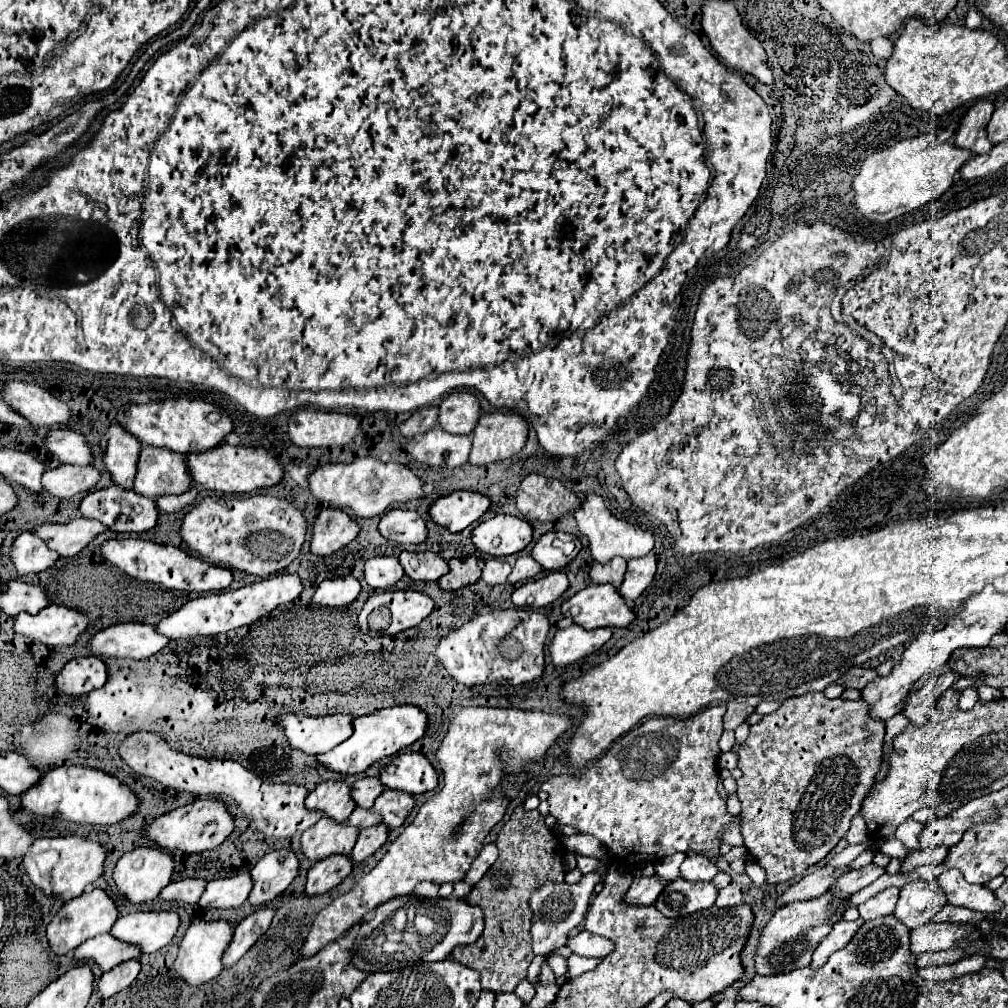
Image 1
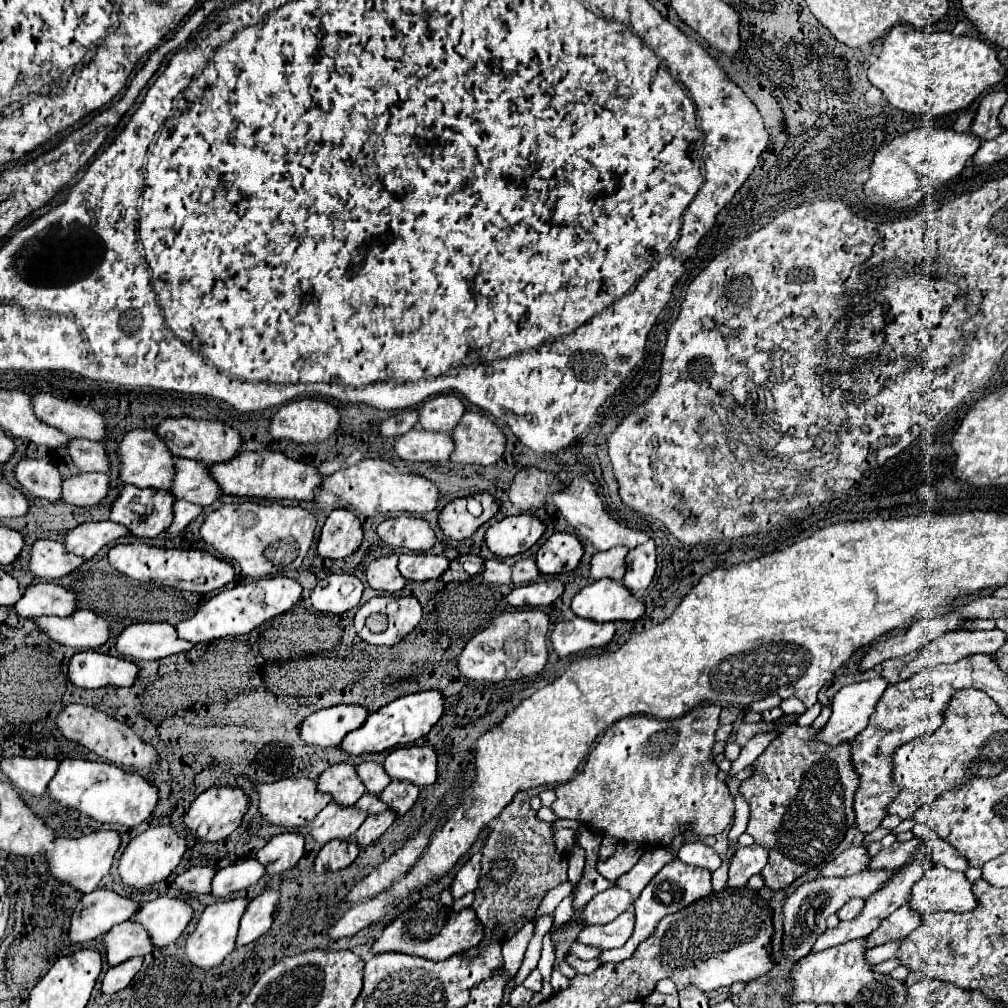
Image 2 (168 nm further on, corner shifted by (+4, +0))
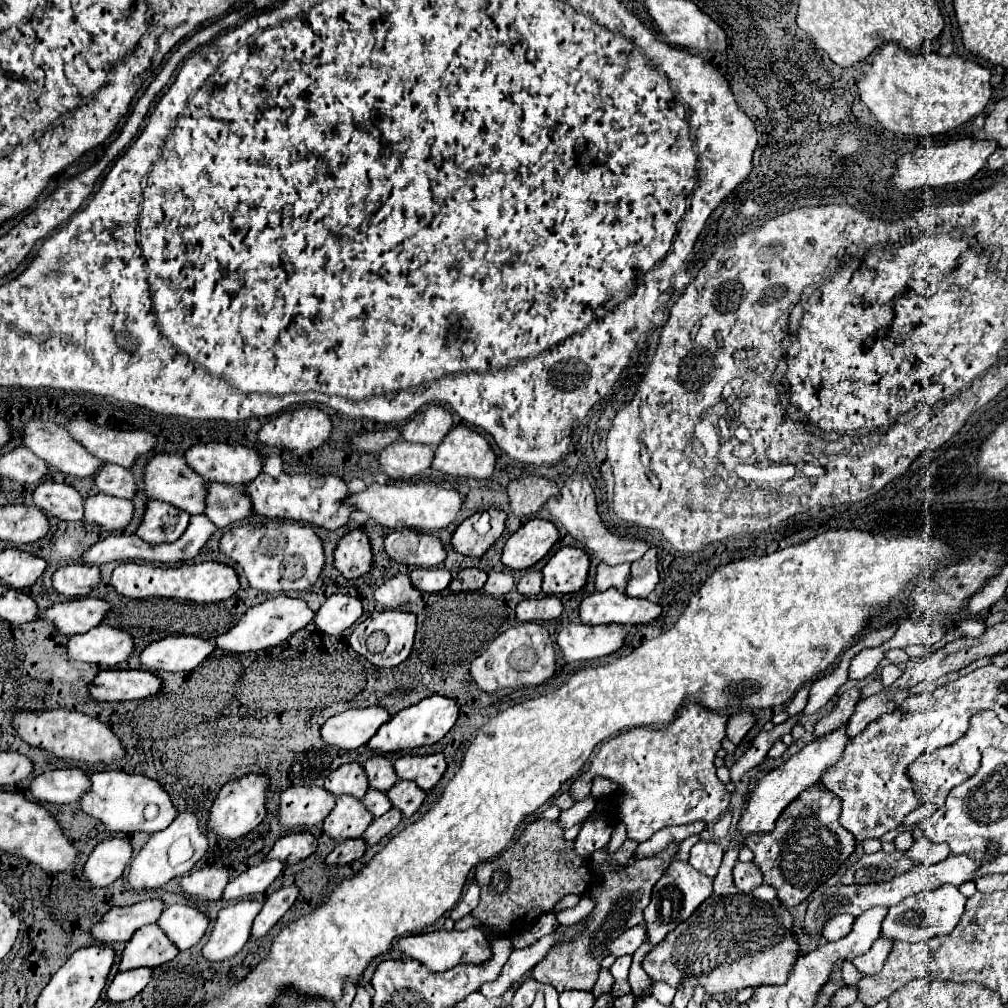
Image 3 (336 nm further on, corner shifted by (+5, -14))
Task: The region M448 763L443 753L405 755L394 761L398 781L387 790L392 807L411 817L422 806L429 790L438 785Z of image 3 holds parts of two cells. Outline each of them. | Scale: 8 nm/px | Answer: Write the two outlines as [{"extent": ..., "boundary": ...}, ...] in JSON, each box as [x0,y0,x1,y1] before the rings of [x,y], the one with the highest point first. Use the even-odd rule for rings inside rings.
[{"extent":[394,752,447,792],"boundary":[[[439,752],[431,755],[400,756],[394,761],[394,771],[398,779],[414,781],[427,792],[438,785],[447,768],[446,757]]]},{"extent":[386,779,429,818],"boundary":[[[398,779],[386,792],[392,807],[397,807],[406,818],[418,811],[429,794],[425,789],[418,787],[414,781],[402,779]]]}]

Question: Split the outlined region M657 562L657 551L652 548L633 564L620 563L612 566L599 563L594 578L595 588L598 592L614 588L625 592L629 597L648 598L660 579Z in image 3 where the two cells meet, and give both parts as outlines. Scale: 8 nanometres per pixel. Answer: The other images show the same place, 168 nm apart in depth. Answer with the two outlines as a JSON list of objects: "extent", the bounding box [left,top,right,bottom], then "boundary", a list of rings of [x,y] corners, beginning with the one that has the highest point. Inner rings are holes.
[{"extent":[624,548,660,598],"boundary":[[[652,548],[641,559],[630,564],[630,578],[624,591],[626,595],[648,598],[660,579],[657,562],[657,551]]]},{"extent":[594,563,630,592],"boundary":[[[599,563],[596,567],[597,575],[594,578],[595,588],[598,592],[614,588],[624,592],[630,578],[630,564],[620,563],[619,565],[607,565]]]}]

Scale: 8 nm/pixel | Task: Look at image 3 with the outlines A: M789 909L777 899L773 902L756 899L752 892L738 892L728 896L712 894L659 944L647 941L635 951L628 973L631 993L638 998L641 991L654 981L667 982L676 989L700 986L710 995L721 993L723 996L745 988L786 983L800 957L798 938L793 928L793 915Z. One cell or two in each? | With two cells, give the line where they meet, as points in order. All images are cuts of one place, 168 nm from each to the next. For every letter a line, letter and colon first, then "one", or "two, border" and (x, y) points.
A: two, border (657, 944), (641, 961), (641, 967), (653, 981)

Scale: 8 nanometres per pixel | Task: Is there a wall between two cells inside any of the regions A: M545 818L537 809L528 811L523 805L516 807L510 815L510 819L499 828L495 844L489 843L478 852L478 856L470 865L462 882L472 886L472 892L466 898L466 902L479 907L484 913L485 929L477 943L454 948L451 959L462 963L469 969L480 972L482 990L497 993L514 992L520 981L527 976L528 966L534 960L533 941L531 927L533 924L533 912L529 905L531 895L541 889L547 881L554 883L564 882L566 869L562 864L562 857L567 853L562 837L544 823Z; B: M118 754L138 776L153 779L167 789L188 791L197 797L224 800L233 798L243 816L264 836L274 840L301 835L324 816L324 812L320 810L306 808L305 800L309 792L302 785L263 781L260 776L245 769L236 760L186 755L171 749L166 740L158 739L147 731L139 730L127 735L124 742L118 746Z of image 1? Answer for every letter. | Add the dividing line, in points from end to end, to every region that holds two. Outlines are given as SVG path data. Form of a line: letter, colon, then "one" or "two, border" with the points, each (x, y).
A: two, border (495, 844), (497, 858), (473, 886)
B: one

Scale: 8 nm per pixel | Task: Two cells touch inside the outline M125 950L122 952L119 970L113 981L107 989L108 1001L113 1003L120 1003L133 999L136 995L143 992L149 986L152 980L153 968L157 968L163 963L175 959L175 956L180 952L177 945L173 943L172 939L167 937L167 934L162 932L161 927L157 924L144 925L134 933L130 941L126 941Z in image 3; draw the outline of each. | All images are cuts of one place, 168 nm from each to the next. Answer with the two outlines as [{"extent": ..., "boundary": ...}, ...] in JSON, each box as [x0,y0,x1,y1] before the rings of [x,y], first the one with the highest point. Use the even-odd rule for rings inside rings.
[{"extent":[118,924,177,972],"boundary":[[[157,924],[144,925],[126,941],[118,972],[149,967],[151,970],[175,959],[177,945]]]},{"extent":[106,967,152,1003],"boundary":[[[149,967],[117,973],[106,992],[108,1001],[120,1003],[133,999],[149,986],[152,974]]]}]

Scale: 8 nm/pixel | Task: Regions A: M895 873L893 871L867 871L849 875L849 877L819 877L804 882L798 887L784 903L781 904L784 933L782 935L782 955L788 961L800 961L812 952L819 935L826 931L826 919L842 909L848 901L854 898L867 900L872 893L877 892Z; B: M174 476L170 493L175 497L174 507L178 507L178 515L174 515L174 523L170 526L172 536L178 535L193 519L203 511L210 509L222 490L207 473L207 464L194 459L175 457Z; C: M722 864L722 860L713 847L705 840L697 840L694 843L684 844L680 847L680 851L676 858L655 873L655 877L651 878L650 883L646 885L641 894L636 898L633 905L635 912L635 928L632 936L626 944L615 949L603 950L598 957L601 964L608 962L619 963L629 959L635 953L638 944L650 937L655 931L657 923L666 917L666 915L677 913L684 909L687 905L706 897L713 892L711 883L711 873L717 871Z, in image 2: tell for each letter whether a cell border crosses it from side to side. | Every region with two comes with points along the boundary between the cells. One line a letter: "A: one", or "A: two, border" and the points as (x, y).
A: one
B: two, border (175, 500), (188, 500), (200, 504), (205, 509)
C: two, border (676, 856), (682, 863), (705, 868), (710, 874)

